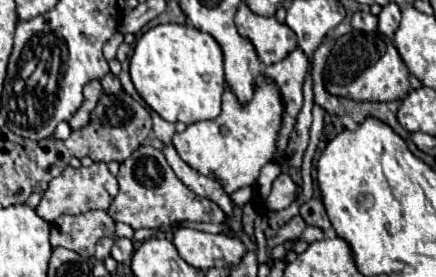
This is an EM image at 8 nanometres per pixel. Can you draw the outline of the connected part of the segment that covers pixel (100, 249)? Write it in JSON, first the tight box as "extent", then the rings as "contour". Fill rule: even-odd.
{"extent":[95,237,113,261],"contour":[[[103,237],[103,239],[97,243],[97,247],[95,247],[95,259],[103,261],[105,257],[109,257],[109,253],[111,253],[111,247],[113,247],[113,239],[107,239],[107,237]]]}

